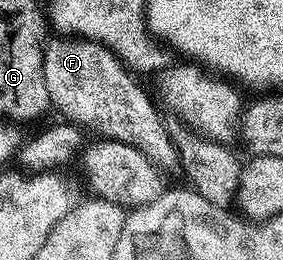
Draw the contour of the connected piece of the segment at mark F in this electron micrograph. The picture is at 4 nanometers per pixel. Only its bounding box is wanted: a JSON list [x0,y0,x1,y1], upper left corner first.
[43,36,174,160]

